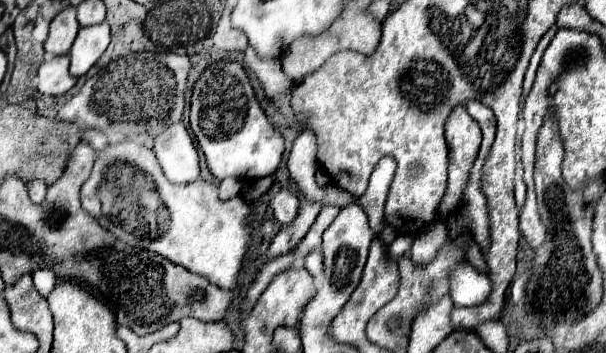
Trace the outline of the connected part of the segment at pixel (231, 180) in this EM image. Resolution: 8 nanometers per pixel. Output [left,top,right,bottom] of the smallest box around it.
[219,177,241,201]

